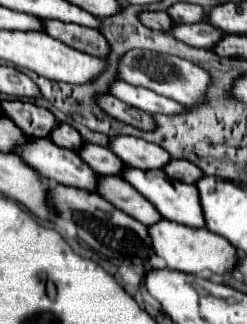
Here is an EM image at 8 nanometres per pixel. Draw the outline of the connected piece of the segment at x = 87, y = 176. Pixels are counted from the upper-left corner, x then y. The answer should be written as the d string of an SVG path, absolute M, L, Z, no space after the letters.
M47 138L35 140L37 144L33 144L33 148L29 148L29 152L25 152L21 158L31 164L31 168L35 168L45 180L97 192L99 176L75 152L57 148L57 144Z

